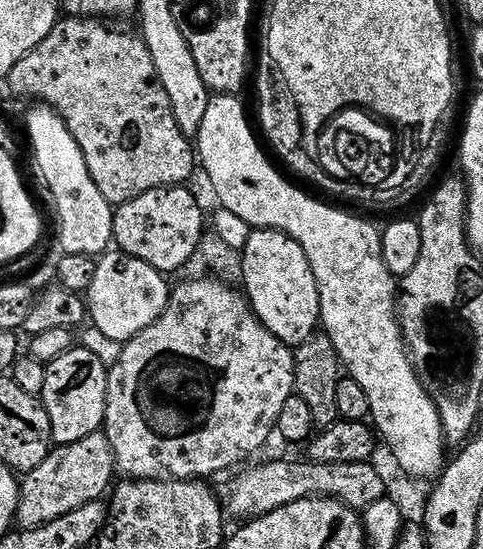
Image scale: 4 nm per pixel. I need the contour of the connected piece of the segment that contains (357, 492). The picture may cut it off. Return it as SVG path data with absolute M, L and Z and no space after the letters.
M271 460L249 467L237 475L229 484L234 506L228 507L230 519L245 522L261 519L263 515L276 508L289 505L293 501L308 499L310 496L327 495L349 505L354 510L362 510L373 504L385 492L385 480L373 469L372 463L357 464L321 464L303 460L290 465L285 460Z

